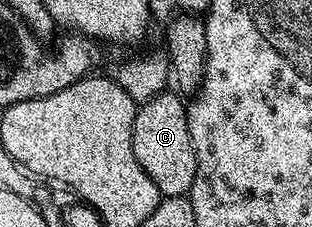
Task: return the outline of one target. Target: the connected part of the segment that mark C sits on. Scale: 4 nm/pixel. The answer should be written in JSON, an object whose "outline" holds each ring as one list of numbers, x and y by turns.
{"outline":[[178,91,158,92,136,107,133,118,133,158,137,158,141,170,153,178,153,186,157,186,160,197,187,196,190,193,195,171,199,167,193,142,189,138,187,104]]}

